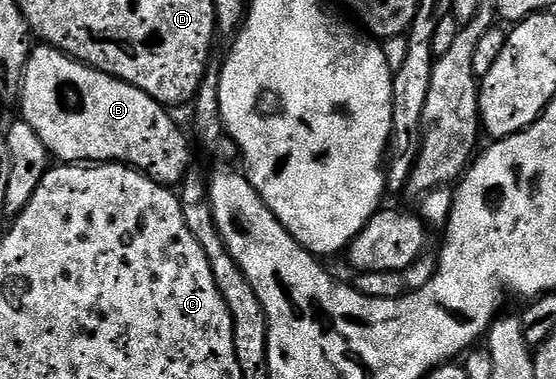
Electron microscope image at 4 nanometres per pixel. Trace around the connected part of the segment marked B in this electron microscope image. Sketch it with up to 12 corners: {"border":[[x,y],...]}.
{"border":[[39,45],[22,122],[60,164],[192,170],[164,104]]}

